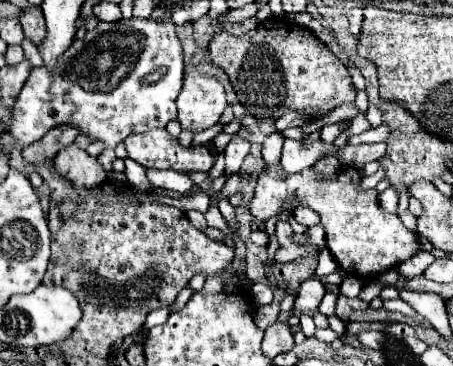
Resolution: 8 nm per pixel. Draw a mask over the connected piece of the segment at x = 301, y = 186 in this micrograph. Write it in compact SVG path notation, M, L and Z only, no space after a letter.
M280 166L266 168L258 178L248 208L256 220L268 220L282 212L286 202L310 206L320 214L320 224L326 230L326 246L336 262L354 276L370 278L420 252L420 238L416 232L404 228L398 216L380 208L376 190L360 190L358 184L360 172L356 168L340 170L332 180L320 180L312 168L294 176L282 176Z

